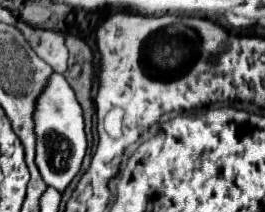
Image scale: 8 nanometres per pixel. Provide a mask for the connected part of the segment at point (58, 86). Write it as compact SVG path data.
M53 74L47 90L39 96L39 106L35 106L35 132L37 132L37 166L43 174L47 186L65 192L71 180L79 174L83 156L87 150L87 138L83 130L83 110L61 74Z

